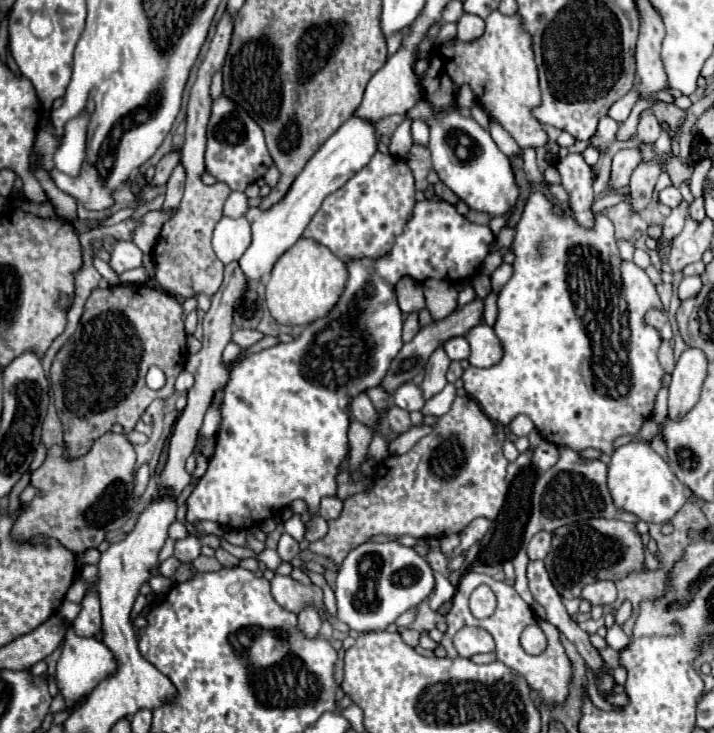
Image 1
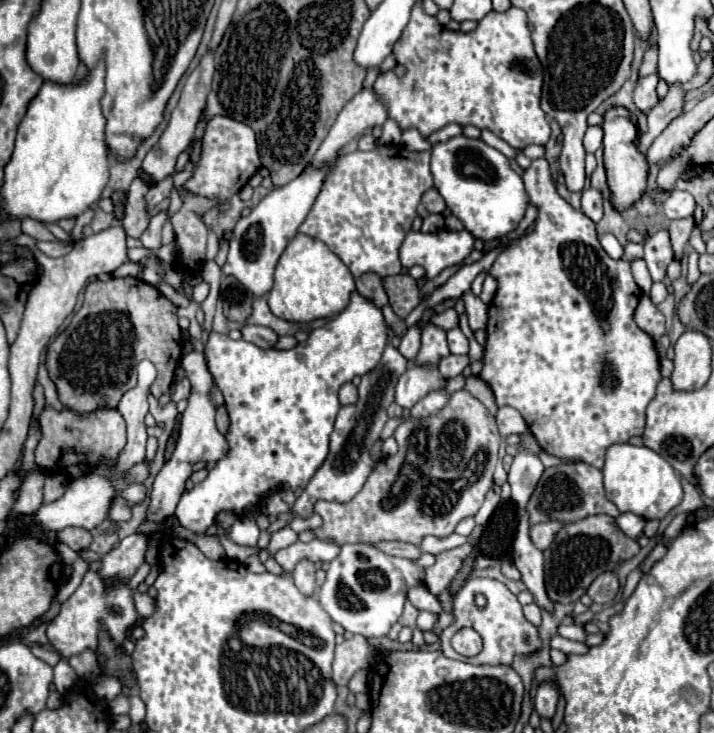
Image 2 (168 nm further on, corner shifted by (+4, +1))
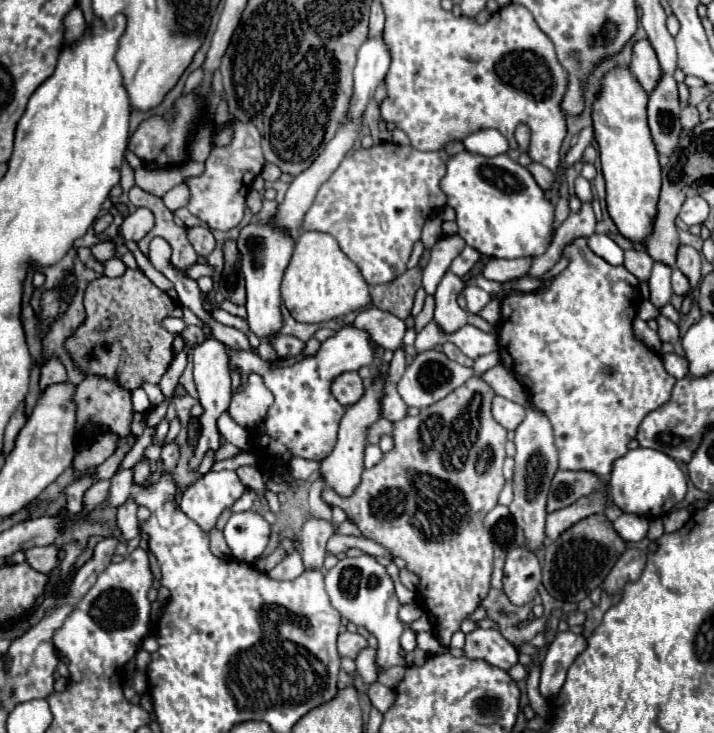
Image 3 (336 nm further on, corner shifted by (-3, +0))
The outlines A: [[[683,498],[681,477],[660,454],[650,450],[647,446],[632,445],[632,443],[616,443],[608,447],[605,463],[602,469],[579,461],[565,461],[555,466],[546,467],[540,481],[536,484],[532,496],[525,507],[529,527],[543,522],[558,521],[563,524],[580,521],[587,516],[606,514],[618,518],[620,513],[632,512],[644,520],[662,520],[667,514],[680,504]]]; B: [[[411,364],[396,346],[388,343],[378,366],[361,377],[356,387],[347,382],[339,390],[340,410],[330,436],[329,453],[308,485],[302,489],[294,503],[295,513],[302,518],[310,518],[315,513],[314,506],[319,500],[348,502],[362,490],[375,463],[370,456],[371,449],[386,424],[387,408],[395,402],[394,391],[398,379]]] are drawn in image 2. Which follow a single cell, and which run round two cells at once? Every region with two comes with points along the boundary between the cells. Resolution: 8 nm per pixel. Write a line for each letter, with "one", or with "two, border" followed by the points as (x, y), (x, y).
A: two, border (601, 469), (605, 495), (620, 512)
B: two, border (357, 387), (357, 401), (341, 406)

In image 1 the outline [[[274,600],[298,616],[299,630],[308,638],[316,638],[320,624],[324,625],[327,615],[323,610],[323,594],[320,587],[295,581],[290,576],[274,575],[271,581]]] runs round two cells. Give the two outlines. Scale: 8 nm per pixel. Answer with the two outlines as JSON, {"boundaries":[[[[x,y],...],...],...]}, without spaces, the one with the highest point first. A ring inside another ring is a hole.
{"boundaries":[[[[274,575],[271,581],[271,593],[274,600],[288,611],[299,613],[306,604],[317,607],[321,619],[326,620],[323,610],[323,594],[320,587],[313,584],[304,584],[295,581],[290,576]]],[[[306,604],[297,613],[299,630],[308,638],[316,638],[322,631],[320,631],[320,624],[324,625],[325,621],[321,619],[317,607]]]]}

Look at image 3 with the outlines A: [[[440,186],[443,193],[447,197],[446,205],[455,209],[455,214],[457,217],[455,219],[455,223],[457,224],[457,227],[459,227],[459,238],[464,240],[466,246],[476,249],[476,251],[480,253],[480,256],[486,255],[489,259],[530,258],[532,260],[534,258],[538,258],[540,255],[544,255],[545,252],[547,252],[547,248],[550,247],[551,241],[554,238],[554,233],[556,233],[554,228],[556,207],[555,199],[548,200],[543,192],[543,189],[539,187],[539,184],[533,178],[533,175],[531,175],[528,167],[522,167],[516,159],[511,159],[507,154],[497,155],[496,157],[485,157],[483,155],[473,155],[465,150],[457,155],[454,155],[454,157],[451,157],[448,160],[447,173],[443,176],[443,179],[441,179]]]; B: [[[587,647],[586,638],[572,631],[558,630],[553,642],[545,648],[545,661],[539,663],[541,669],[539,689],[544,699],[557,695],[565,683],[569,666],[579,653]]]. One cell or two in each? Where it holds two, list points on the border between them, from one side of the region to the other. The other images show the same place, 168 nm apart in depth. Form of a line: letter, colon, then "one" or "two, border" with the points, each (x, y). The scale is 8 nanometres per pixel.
A: one
B: one

